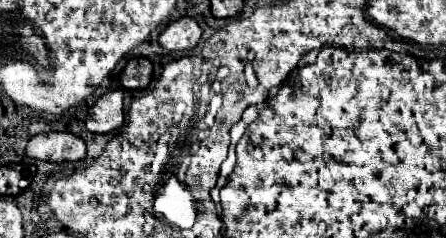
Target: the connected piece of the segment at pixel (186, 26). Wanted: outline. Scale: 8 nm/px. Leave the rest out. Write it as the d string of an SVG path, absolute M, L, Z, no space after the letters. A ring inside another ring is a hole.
M181 17L173 21L161 35L159 35L159 45L169 49L169 51L183 51L183 49L193 49L201 39L201 29L195 19L191 17Z

